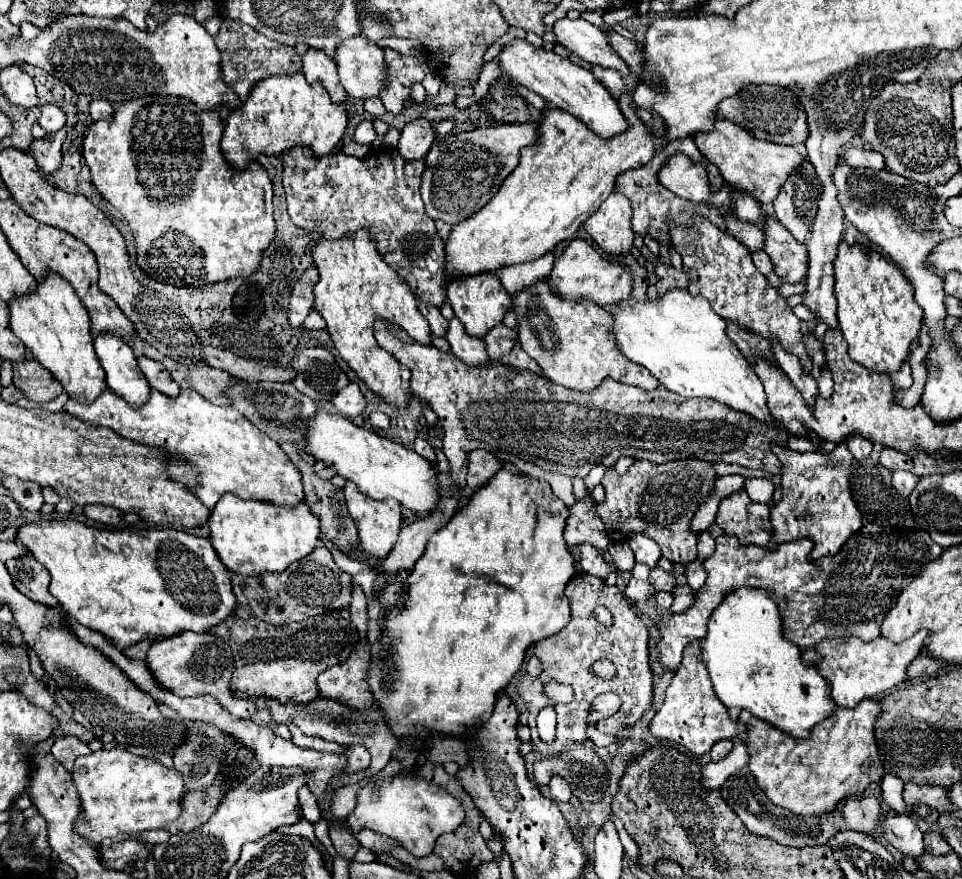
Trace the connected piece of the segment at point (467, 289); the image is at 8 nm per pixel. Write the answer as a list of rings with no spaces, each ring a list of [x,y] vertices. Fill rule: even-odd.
[[[478,273],[478,275],[464,275],[464,277],[452,277],[448,281],[448,301],[456,313],[456,317],[460,319],[460,323],[464,325],[466,333],[472,337],[480,337],[486,335],[486,331],[490,331],[492,327],[502,323],[502,315],[510,309],[510,295],[508,291],[502,287],[500,279],[494,273]]]

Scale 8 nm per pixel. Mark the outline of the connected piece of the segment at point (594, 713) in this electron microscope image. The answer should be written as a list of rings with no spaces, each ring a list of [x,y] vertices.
[[[602,693],[594,699],[592,703],[592,711],[590,711],[590,721],[596,723],[612,713],[616,713],[620,709],[620,697],[614,693]]]

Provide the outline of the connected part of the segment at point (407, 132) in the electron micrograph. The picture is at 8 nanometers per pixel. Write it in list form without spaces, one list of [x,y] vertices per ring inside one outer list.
[[[418,117],[418,119],[412,119],[402,129],[398,151],[408,161],[422,159],[428,153],[428,149],[432,147],[432,141],[434,141],[434,129],[430,121],[424,117]]]

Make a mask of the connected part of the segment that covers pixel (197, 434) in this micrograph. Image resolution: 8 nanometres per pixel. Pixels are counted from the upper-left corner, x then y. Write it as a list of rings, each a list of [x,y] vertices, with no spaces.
[[[104,389],[102,395],[88,405],[78,399],[68,401],[66,411],[84,423],[102,425],[130,441],[162,449],[166,453],[166,473],[170,479],[182,483],[208,509],[212,509],[226,491],[278,505],[294,505],[304,497],[302,475],[278,443],[258,431],[242,413],[232,407],[218,407],[192,389],[182,389],[178,397],[150,389],[150,397],[140,409],[132,409],[130,403],[112,389]]]

